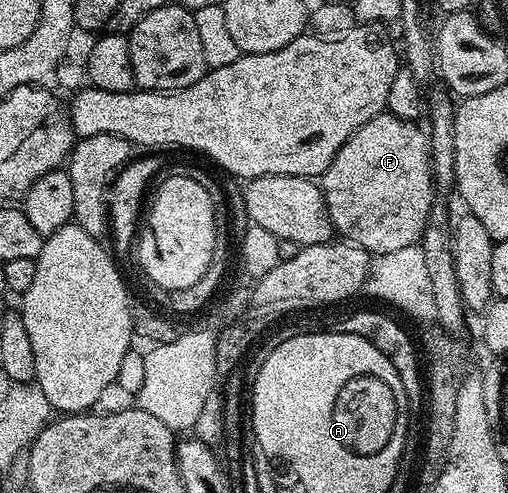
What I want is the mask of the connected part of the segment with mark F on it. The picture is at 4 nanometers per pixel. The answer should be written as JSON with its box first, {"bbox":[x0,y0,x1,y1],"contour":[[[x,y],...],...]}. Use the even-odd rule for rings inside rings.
{"bbox":[320,113,436,256],"contour":[[[389,113],[372,117],[336,153],[332,165],[320,176],[322,196],[328,205],[335,232],[345,242],[362,247],[375,256],[393,253],[421,240],[430,219],[430,208],[436,202],[434,176],[430,174],[430,141],[417,122],[401,119]]]}

